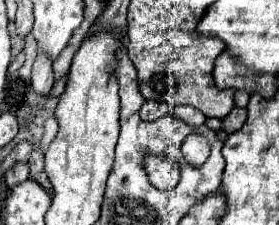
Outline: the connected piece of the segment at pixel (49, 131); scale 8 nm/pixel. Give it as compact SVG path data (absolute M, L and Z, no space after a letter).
M47 118L47 120L45 120L45 124L43 124L43 136L41 136L41 142L39 142L39 148L41 148L43 152L45 152L45 148L51 144L51 140L55 138L57 128L59 128L59 124L57 124L55 118Z

